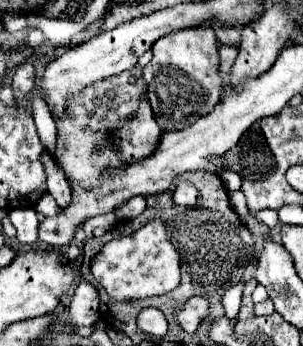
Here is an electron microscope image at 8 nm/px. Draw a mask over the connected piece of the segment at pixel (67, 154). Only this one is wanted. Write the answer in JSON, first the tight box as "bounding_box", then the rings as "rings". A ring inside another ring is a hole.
{"bounding_box":[55,68,147,188],"rings":[[[131,68],[117,76],[99,80],[93,86],[87,86],[81,94],[73,96],[73,102],[69,104],[69,112],[57,120],[55,162],[65,172],[67,178],[77,180],[85,188],[91,188],[91,186],[97,186],[99,172],[103,168],[125,166],[115,152],[109,152],[109,148],[97,150],[97,144],[103,142],[117,126],[121,126],[125,116],[133,116],[133,112],[137,110],[139,98],[145,92],[147,92],[147,84],[141,76],[141,70]]]}

